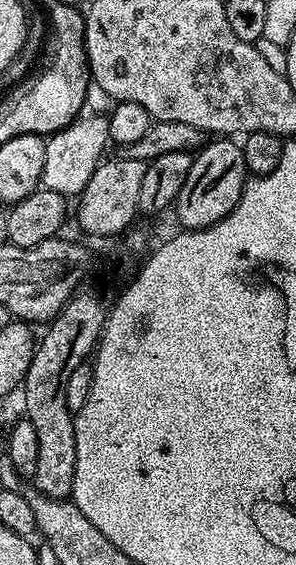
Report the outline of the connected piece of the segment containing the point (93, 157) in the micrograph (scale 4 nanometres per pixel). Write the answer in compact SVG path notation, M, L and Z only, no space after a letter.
M80 115L63 129L50 134L46 138L45 167L39 176L42 188L57 191L57 195L68 199L78 198L85 191L85 183L93 179L93 171L97 171L103 153L109 146L109 123L103 115Z

